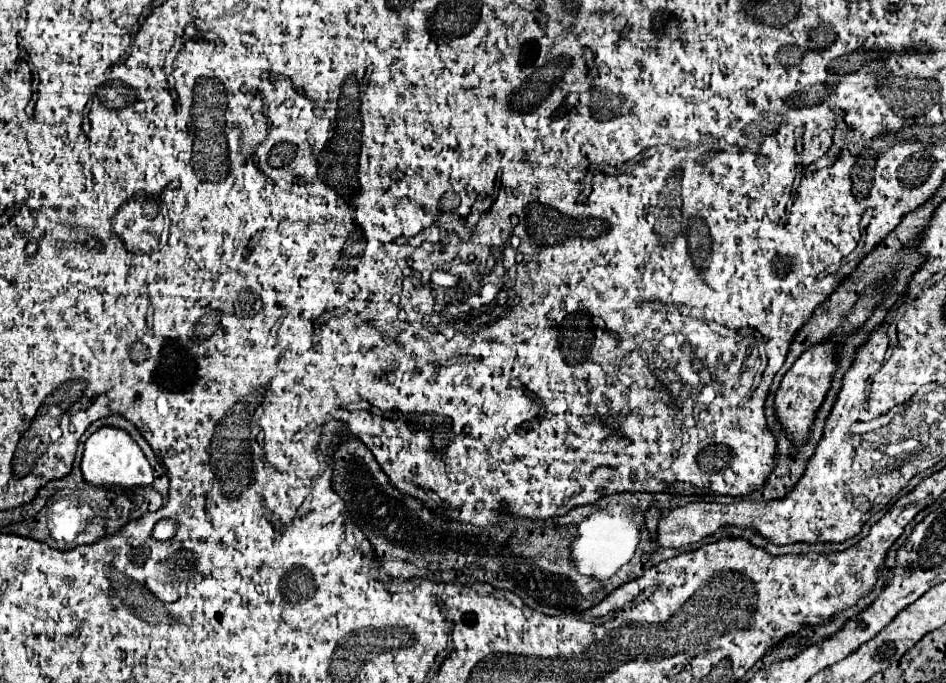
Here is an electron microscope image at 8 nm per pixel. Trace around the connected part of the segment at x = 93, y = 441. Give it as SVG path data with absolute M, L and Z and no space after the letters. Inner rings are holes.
M105 426L99 428L95 434L89 436L85 442L85 452L81 460L81 472L87 484L101 486L101 488L145 488L153 486L153 470L141 452L141 448L135 444L135 440L121 428Z

